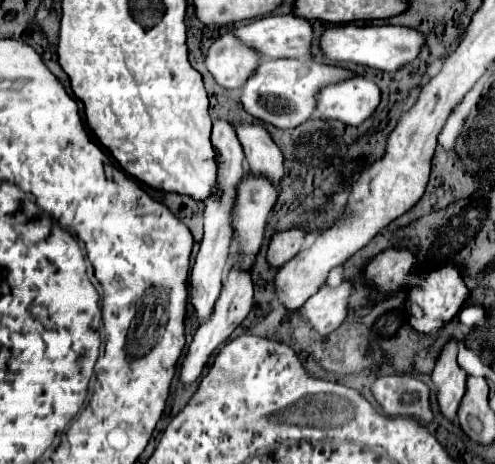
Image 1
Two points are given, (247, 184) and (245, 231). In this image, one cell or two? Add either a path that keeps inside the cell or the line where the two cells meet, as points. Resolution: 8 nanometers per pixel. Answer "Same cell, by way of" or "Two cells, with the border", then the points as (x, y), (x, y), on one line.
Same cell, by way of (246, 208)

